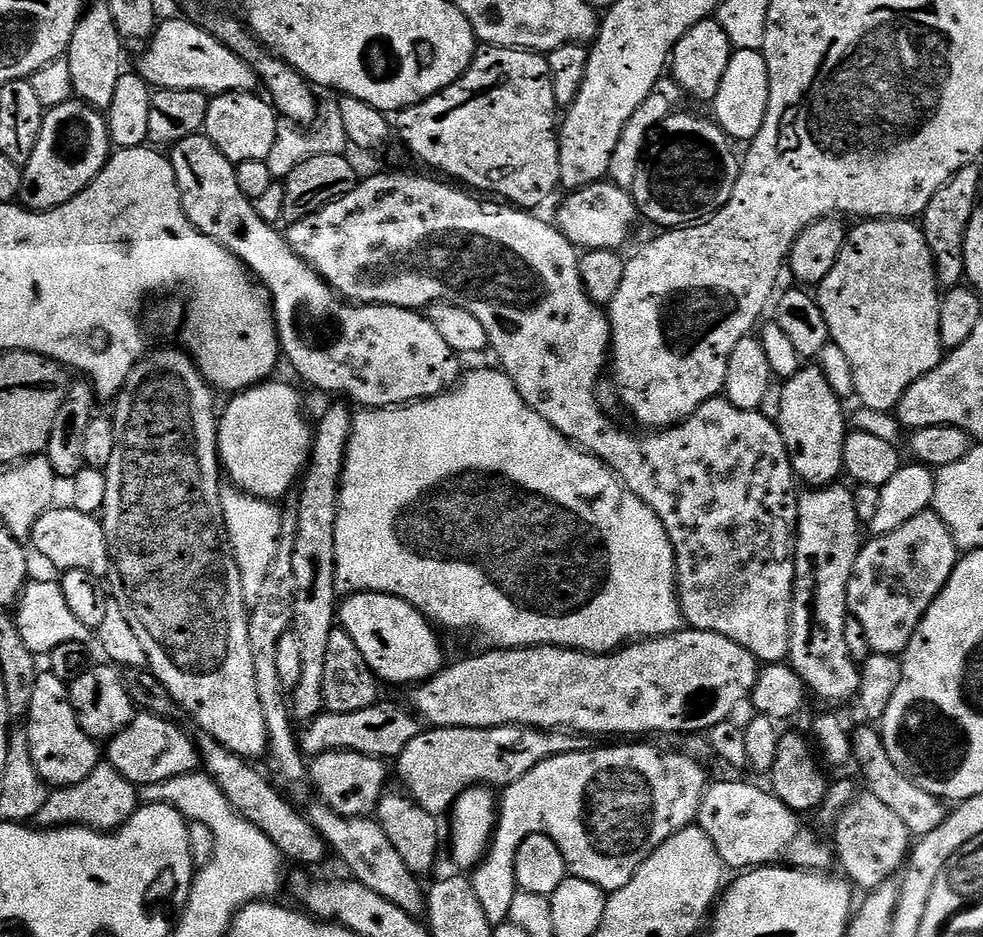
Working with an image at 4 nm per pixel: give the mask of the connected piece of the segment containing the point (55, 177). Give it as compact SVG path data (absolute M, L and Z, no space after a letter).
M75 98L62 102L60 106L47 109L44 113L42 130L38 134L38 142L27 164L23 165L24 177L19 203L29 208L31 212L45 212L70 202L70 198L74 198L79 192L86 190L86 186L90 186L92 179L104 169L113 151L114 145L108 133L108 122L101 109L92 108L84 100Z

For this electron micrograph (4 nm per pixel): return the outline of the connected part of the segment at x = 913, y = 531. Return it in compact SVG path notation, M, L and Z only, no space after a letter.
M931 510L914 514L914 518L910 518L910 522L902 522L898 530L872 536L869 541L869 544L867 541L861 547L854 562L852 577L848 583L848 610L851 619L862 622L862 630L866 630L866 642L870 642L872 653L899 657L910 646L914 630L956 569L958 549L946 522L942 522L940 515Z

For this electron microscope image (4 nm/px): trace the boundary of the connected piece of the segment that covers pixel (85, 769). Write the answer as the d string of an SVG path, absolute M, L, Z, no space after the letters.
M50 670L41 671L38 683L34 686L34 695L26 717L26 731L30 742L30 758L34 762L34 770L38 770L38 774L45 784L53 789L74 786L78 782L90 778L90 774L94 774L97 764L101 763L102 752L101 749L100 752L96 749L99 748L97 741L88 736L86 730L82 730L82 726L74 714L74 706L70 702L70 694L68 693L68 684L62 678L54 678L54 674Z

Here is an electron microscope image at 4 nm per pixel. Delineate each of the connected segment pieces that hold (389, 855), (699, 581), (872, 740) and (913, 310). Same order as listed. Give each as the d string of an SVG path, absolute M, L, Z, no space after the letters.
M316 802L310 811L310 819L331 851L333 848L337 858L352 871L349 872L351 879L374 890L374 894L382 894L382 898L394 902L394 906L406 910L411 916L419 917L425 911L426 892L423 887L420 889L421 881L408 869L406 862L402 862L379 820L367 816L343 816L323 802Z
M384 172L381 176L372 176L361 179L350 194L330 202L325 208L319 208L314 214L295 221L292 229L287 229L288 244L310 265L320 277L329 284L345 301L357 304L389 304L399 308L413 310L427 309L429 304L447 301L449 304L470 310L478 322L482 322L482 330L486 330L491 351L496 351L500 359L499 367L512 379L518 394L532 407L535 412L554 430L572 441L577 448L597 456L607 468L612 469L620 477L620 483L629 488L662 522L666 534L672 543L674 558L676 559L676 594L680 597L680 615L683 623L689 629L698 631L717 632L733 639L740 647L745 647L750 654L756 656L761 665L778 664L788 660L790 650L790 626L792 625L792 587L796 581L796 527L800 521L800 498L798 495L798 481L792 471L792 463L788 457L786 446L782 442L780 429L773 421L766 419L760 411L738 410L727 398L717 398L702 402L694 414L681 424L663 430L648 430L627 432L619 428L606 413L600 409L600 400L595 396L596 383L600 375L605 375L610 364L610 349L612 346L612 322L609 313L601 305L594 303L586 286L580 277L581 253L576 245L571 244L562 235L555 223L539 220L536 214L528 210L521 210L515 206L487 204L479 200L479 195L465 190L460 186L453 186L440 178L427 180L420 176L403 176L400 172Z
M875 727L853 731L851 739L854 764L860 767L860 772L864 775L865 782L868 783L867 791L872 792L874 798L880 799L891 812L901 819L906 825L909 837L919 838L931 834L936 827L942 826L942 822L949 813L945 801L922 790L922 786L910 782L910 778L906 778L906 774L902 774L902 770L898 770L898 766L890 762L890 754L886 754L884 737Z
M865 219L847 233L844 248L834 262L834 270L818 286L820 309L824 312L831 343L846 354L850 370L854 370L855 399L861 400L872 412L891 413L902 394L918 382L946 355L940 337L940 298L942 289L936 279L936 264L923 227L912 220Z

